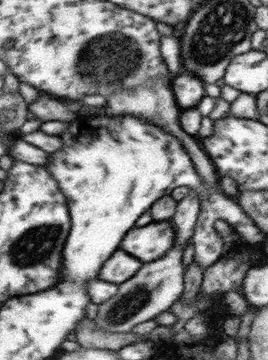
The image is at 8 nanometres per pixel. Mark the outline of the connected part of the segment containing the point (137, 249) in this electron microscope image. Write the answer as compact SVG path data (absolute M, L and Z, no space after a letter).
M169 221L150 222L143 227L135 227L127 239L123 239L121 251L131 251L135 259L147 263L163 256L171 247L174 234Z

